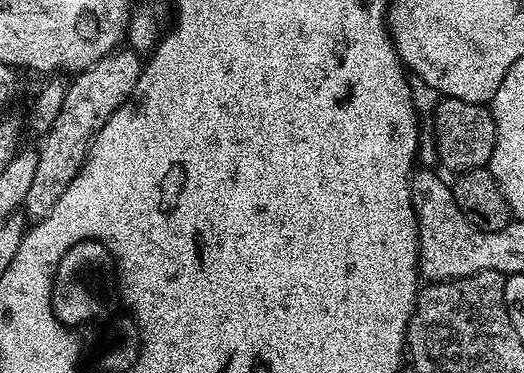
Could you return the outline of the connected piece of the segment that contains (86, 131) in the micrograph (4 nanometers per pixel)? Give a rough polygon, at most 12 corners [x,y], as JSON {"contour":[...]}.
{"contour":[[119,46],[66,84],[24,205],[44,217],[94,135],[132,94],[143,57]]}

